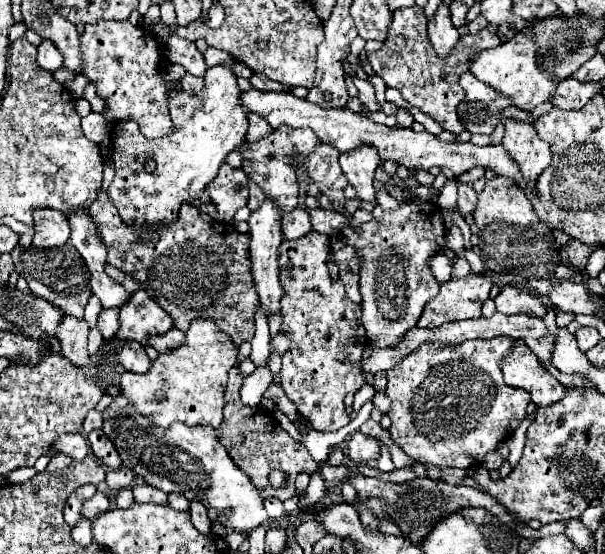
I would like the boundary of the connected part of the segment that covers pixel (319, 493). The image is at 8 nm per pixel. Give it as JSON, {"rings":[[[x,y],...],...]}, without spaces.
{"rings":[[[312,474],[310,484],[306,488],[306,494],[302,496],[302,500],[298,500],[298,504],[308,506],[308,504],[316,504],[318,500],[322,500],[326,496],[326,488],[324,488],[324,478],[320,474]]]}

